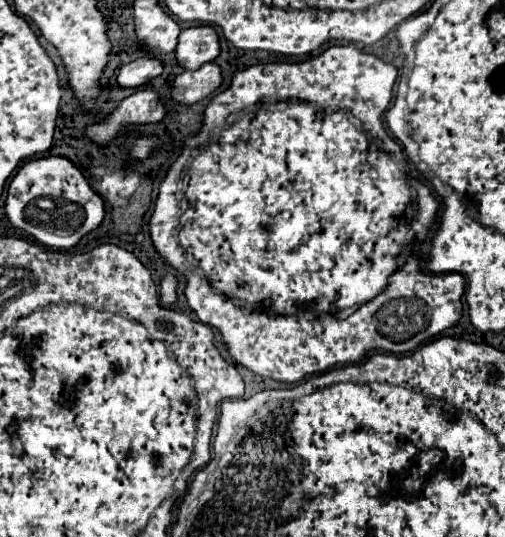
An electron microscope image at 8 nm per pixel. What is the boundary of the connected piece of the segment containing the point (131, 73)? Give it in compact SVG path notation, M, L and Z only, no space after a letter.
M140 57L120 69L118 85L120 87L140 87L162 75L164 63L160 57Z

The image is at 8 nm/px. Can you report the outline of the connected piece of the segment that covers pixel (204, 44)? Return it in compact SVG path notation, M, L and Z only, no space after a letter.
M210 25L188 27L178 37L176 59L184 69L198 69L220 55L218 33Z

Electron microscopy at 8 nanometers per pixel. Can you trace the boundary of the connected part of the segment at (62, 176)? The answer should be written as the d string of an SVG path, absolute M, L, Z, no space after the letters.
M44 157L28 161L12 179L6 199L10 223L52 249L72 249L84 235L98 229L104 221L104 201L96 195L84 175L64 157Z

